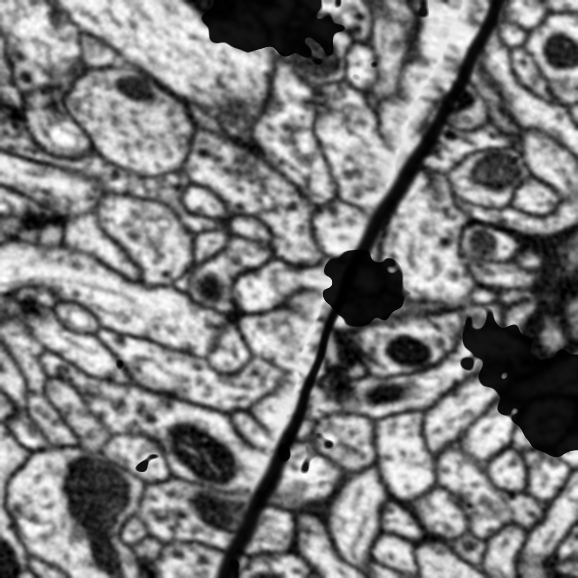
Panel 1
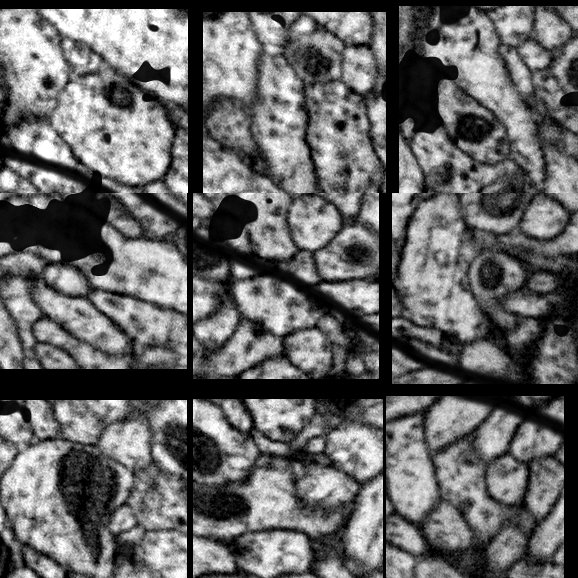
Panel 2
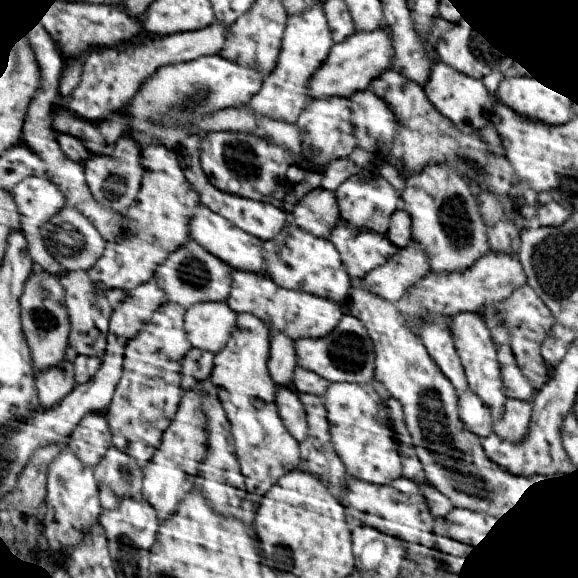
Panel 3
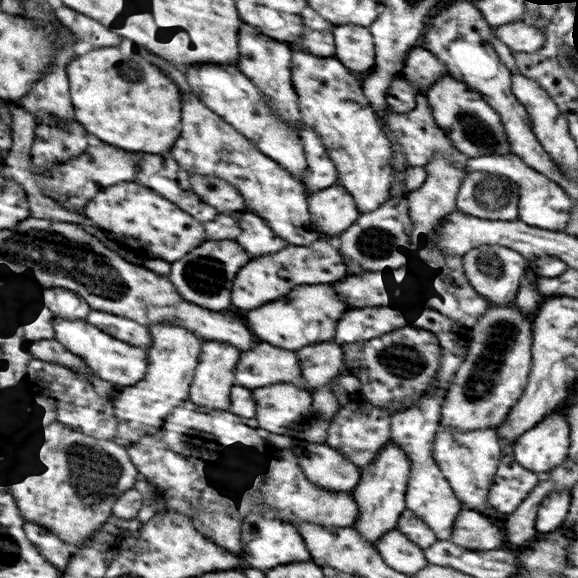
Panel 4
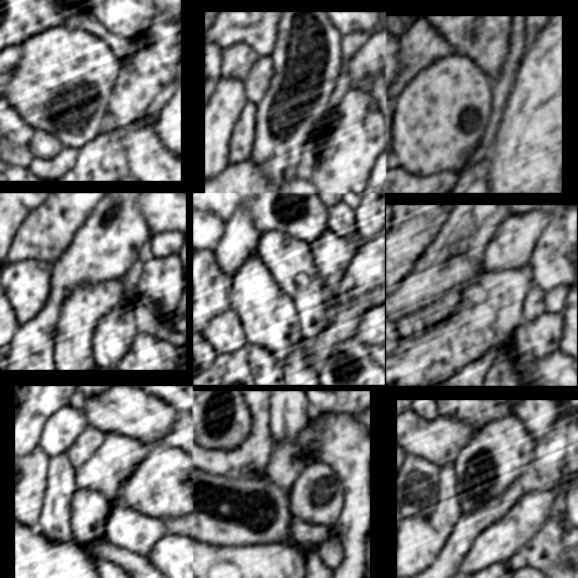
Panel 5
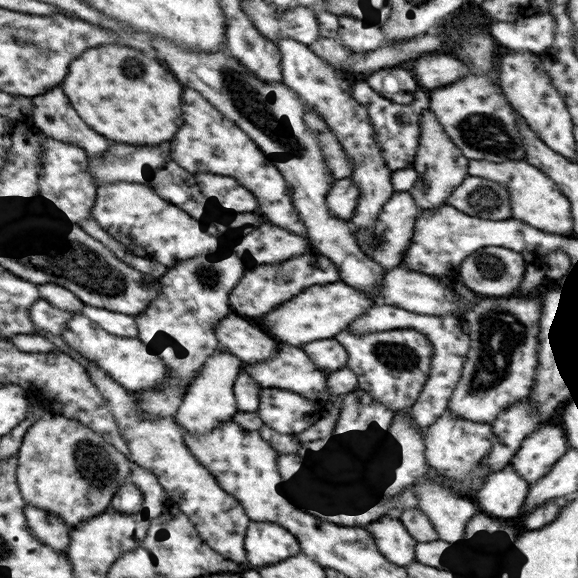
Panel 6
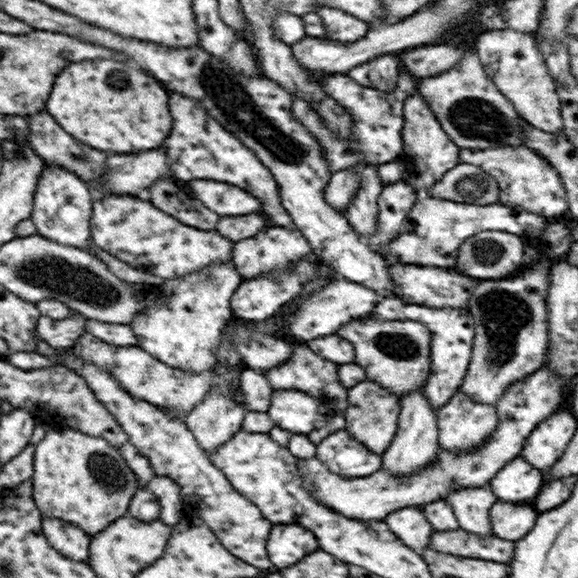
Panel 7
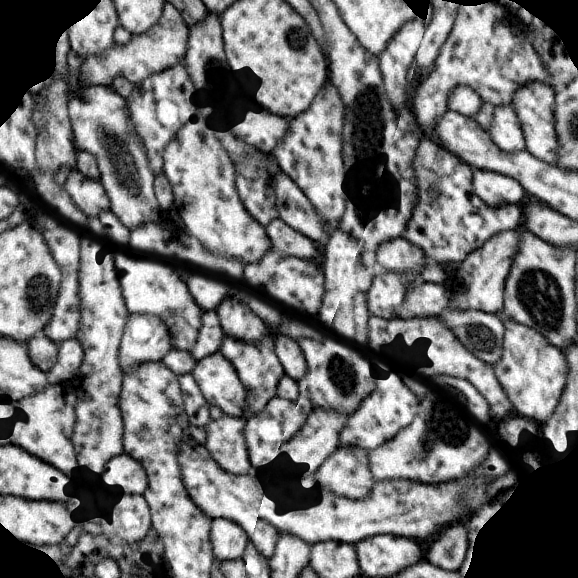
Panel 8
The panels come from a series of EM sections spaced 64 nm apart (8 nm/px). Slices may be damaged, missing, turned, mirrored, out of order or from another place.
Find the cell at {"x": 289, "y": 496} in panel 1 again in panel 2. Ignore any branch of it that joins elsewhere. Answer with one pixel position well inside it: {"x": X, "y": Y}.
{"x": 319, "y": 482}

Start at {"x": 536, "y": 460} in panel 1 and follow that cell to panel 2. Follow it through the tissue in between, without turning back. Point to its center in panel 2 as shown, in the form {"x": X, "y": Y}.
{"x": 548, "y": 478}

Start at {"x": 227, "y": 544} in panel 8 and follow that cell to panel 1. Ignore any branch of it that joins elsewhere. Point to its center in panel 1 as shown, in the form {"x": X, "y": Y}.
{"x": 392, "y": 550}

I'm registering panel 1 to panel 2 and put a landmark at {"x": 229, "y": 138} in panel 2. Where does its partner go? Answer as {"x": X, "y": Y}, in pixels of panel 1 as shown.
{"x": 235, "y": 127}

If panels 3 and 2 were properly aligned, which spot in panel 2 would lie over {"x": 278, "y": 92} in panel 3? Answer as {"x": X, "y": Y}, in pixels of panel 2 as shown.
{"x": 410, "y": 435}

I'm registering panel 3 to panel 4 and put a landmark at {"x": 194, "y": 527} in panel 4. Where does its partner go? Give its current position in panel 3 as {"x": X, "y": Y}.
{"x": 510, "y": 159}

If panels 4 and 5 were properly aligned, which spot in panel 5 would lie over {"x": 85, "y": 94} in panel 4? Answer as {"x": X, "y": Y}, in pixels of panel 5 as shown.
{"x": 439, "y": 77}

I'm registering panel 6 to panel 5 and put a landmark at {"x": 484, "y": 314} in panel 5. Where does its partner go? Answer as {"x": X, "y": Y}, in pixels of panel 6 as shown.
{"x": 328, "y": 96}

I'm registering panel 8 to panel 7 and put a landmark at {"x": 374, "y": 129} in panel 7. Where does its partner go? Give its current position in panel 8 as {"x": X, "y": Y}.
{"x": 454, "y": 232}

